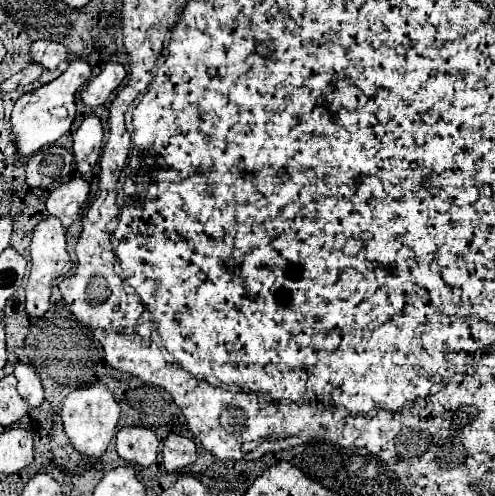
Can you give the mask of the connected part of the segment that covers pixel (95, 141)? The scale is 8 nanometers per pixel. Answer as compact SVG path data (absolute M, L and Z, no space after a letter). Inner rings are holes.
M94 114L86 116L84 122L80 124L80 128L72 136L74 136L72 154L74 154L76 170L78 170L78 174L88 178L92 174L92 170L96 168L98 158L102 154L104 130L102 130L98 116L94 116Z

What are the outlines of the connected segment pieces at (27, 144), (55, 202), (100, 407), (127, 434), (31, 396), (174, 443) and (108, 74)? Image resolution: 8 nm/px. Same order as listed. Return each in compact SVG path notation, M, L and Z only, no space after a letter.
M72 60L64 74L60 74L56 80L22 94L12 110L12 138L16 142L16 152L20 156L32 156L38 150L44 150L52 146L62 134L66 134L72 126L76 106L74 106L74 94L78 88L90 78L90 66L84 60Z
M72 178L50 192L46 200L46 210L50 216L56 216L64 224L64 228L68 228L78 218L88 192L90 184L84 178Z
M90 384L86 388L74 390L64 398L62 406L62 422L64 422L64 432L68 434L72 446L88 456L88 458L100 458L104 450L108 448L112 436L116 434L116 424L120 416L120 408L112 396L112 392L104 384Z
M120 428L116 434L116 450L126 462L148 468L158 456L158 438L146 428Z
M16 364L14 376L18 378L18 394L26 400L30 408L38 408L44 400L44 388L40 376L26 364Z
M170 434L164 442L162 456L164 456L164 468L168 472L182 470L184 466L188 466L196 460L196 444L190 438Z
M106 64L98 76L94 76L80 92L80 100L88 108L96 108L102 102L108 100L108 96L118 88L118 84L124 80L126 70L122 64Z

